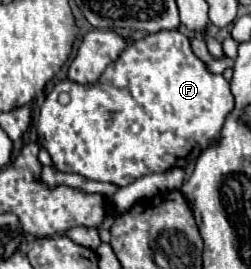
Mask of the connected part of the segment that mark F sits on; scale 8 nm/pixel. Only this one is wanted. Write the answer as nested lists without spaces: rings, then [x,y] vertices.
[[[159,30],[155,34],[147,34],[141,40],[135,40],[133,44],[129,44],[125,50],[121,50],[119,58],[115,62],[111,62],[107,66],[105,72],[101,74],[97,84],[91,86],[83,86],[83,84],[71,84],[71,82],[59,82],[53,92],[45,98],[45,104],[41,106],[41,114],[37,120],[37,134],[41,136],[41,146],[49,152],[53,166],[61,172],[75,172],[81,174],[89,180],[97,180],[97,182],[109,182],[115,186],[127,186],[131,182],[135,182],[137,178],[145,176],[145,174],[155,174],[155,172],[165,172],[171,168],[179,168],[185,164],[185,158],[195,150],[195,152],[203,152],[207,150],[213,142],[221,140],[221,130],[225,120],[233,114],[235,110],[235,98],[231,94],[229,82],[223,78],[223,74],[213,74],[209,72],[207,64],[203,60],[199,60],[191,46],[189,46],[189,38],[185,34],[181,34],[179,30]]]

